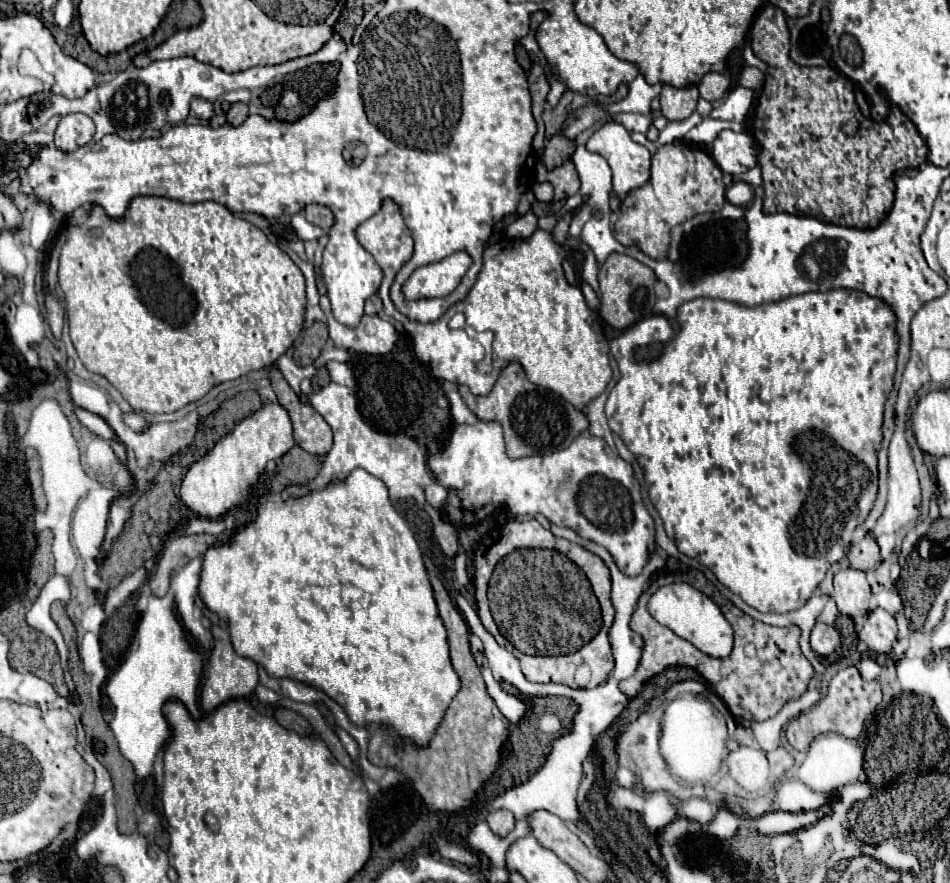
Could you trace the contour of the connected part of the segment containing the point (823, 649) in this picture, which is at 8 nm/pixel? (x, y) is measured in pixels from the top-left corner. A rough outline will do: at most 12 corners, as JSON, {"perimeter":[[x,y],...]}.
{"perimeter":[[814,625],[810,647],[818,655],[830,655],[840,645],[832,625]]}

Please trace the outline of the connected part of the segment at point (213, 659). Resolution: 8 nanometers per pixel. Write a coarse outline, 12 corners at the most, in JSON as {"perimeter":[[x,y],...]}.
{"perimeter":[[222,627],[214,649],[200,691],[204,711],[248,697],[258,667],[240,657]]}

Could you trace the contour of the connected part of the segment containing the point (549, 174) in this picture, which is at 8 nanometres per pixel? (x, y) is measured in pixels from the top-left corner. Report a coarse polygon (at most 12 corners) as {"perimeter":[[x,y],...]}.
{"perimeter":[[539,160],[537,182],[552,183],[554,201],[578,193],[572,161],[549,171]]}

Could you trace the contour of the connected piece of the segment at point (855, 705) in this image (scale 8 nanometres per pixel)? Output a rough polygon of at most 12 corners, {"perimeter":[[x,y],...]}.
{"perimeter":[[854,666],[833,677],[826,697],[794,717],[788,743],[806,751],[834,729],[850,739],[882,701],[878,681]]}

